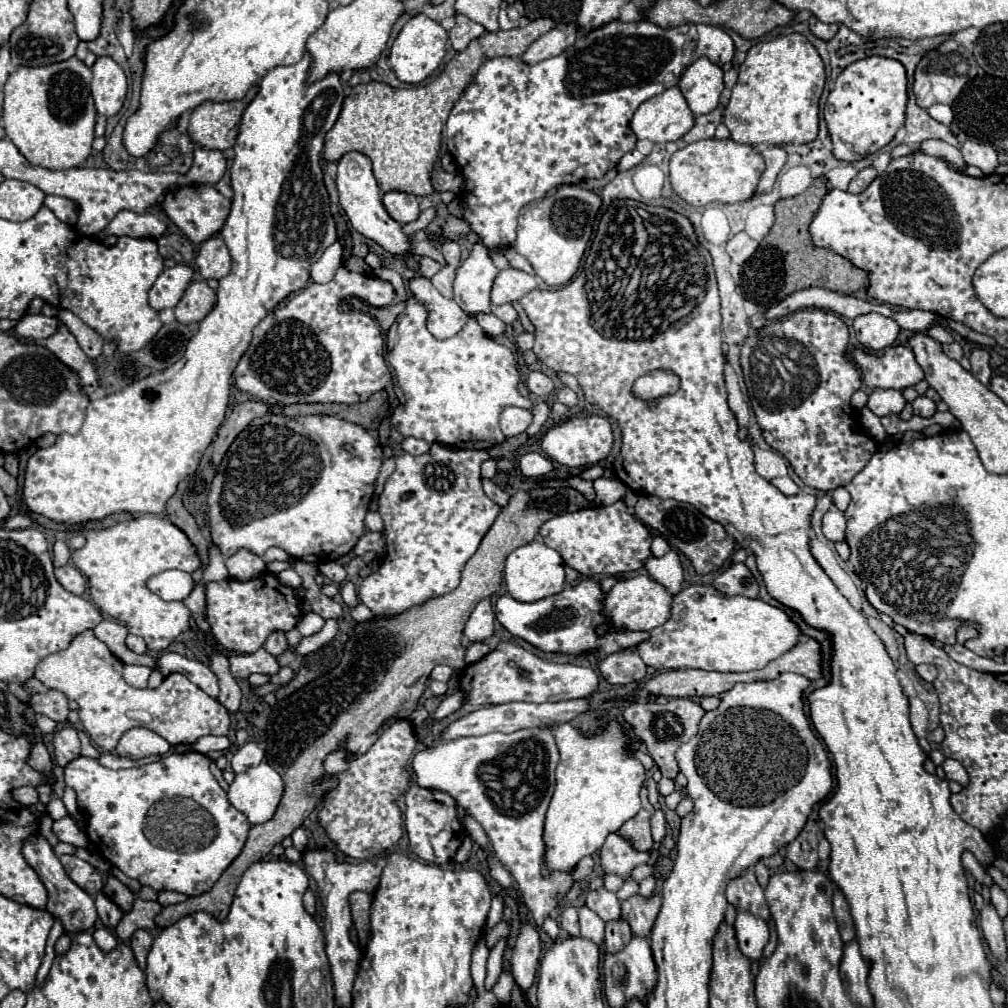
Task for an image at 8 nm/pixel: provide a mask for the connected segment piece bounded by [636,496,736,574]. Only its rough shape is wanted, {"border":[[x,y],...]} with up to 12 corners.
{"border":[[640,496],[636,516],[698,574],[724,566],[734,538],[686,502]]}

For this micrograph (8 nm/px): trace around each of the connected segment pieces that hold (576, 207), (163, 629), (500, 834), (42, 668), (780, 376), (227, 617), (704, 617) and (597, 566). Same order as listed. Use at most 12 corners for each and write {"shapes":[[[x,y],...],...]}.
{"shapes":[[[558,186],[526,204],[514,248],[548,286],[578,270],[602,198]],[[166,516],[100,532],[72,562],[94,604],[166,650],[190,628],[184,602],[146,582],[198,570],[196,546]],[[550,728],[418,750],[416,784],[474,816],[540,928],[574,886],[542,874]],[[92,630],[34,674],[80,706],[94,744],[144,726],[170,746],[228,736],[230,714],[184,674],[124,682]],[[806,310],[740,354],[766,442],[806,486],[878,452],[838,316]],[[270,572],[206,582],[206,622],[230,672],[276,674],[264,648],[300,598]],[[714,586],[636,646],[656,670],[748,672],[794,648],[790,614]],[[622,500],[538,536],[584,576],[642,568],[652,536]]]}

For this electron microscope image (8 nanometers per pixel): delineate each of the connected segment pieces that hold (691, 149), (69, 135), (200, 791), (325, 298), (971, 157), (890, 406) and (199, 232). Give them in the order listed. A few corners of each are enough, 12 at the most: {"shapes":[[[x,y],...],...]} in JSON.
{"shapes":[[[698,140],[670,158],[690,206],[754,196],[764,160],[734,140]],[[20,66],[4,130],[34,166],[70,170],[92,152],[92,70]],[[198,752],[64,768],[96,854],[208,892],[250,822]],[[340,268],[276,306],[234,380],[268,404],[358,404],[390,370],[372,308]],[[974,140],[962,144],[966,164],[992,174],[998,166],[996,150]],[[874,390],[866,402],[876,416],[900,414],[900,390]],[[214,186],[166,194],[160,208],[194,244],[218,234],[230,198]]]}

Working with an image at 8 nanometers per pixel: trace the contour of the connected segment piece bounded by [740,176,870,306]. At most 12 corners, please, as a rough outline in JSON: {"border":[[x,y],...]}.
{"border":[[826,192],[776,202],[774,226],[742,268],[746,298],[772,306],[822,286],[856,294],[870,274],[808,228]]}

